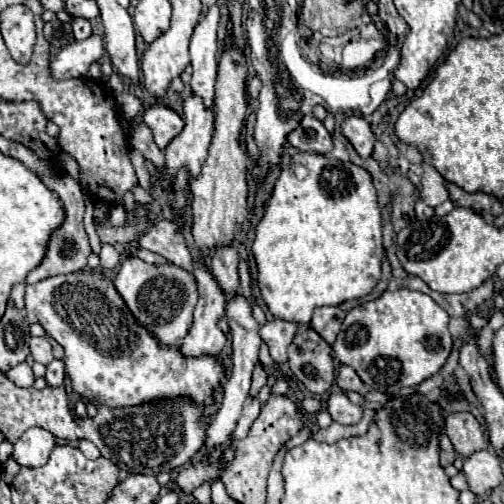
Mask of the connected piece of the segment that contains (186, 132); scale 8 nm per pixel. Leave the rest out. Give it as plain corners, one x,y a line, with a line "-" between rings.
196,95
188,97
184,101
184,129
180,135
176,135
170,145
164,149
164,165
158,169
158,185
164,189
164,191
174,191
174,181
176,181
176,175
178,171
186,169
188,173
188,185
200,175
200,169
208,157
208,145
210,145
210,139
212,139
212,133
214,133
214,113
212,109
206,109
200,99
196,99

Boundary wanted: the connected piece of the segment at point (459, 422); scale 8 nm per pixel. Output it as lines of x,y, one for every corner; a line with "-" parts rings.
452,413
446,417
446,435
450,437
454,449
470,457
476,451
488,449
488,441
476,417
472,413

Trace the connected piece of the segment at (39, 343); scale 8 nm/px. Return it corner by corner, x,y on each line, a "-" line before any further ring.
32,337
30,353
32,353
34,361
38,361
42,365
48,365
54,359
52,357
52,347
50,347
50,343
44,337

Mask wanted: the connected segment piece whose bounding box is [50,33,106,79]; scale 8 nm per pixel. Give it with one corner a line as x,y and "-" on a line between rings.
90,35
84,41
74,41
72,45
64,47
56,57
52,57
52,75
58,79
70,79
70,77
84,77
92,63
100,61
106,53
102,37

